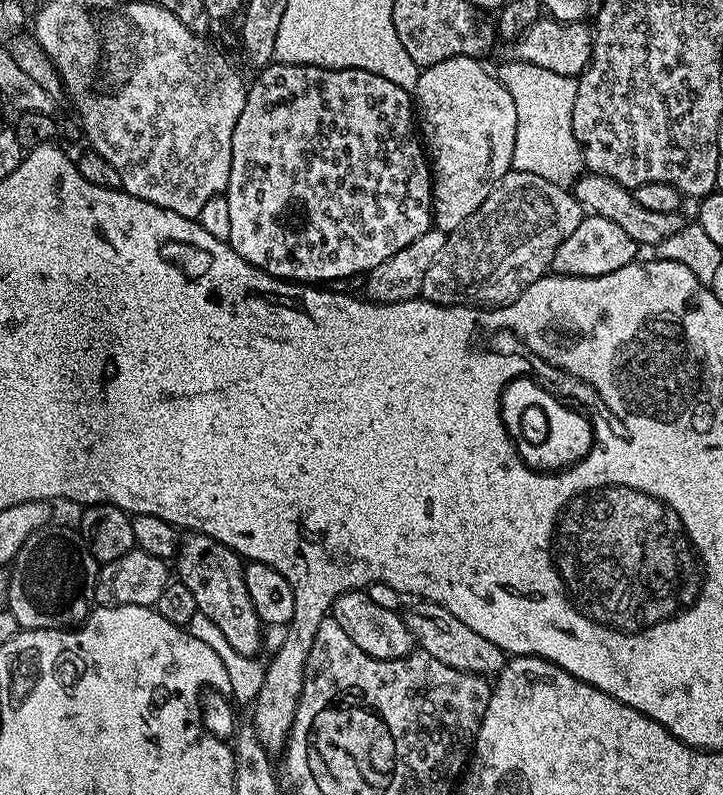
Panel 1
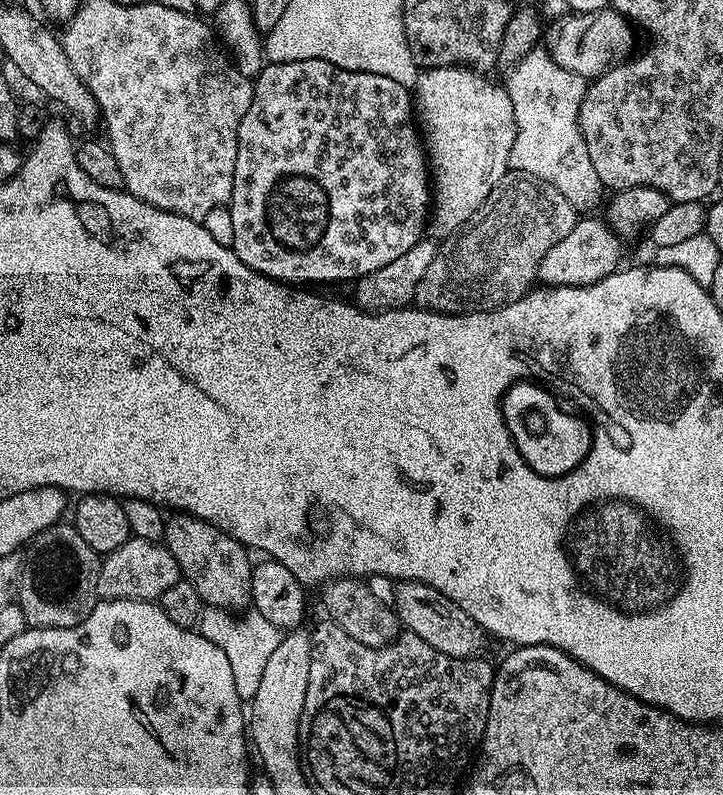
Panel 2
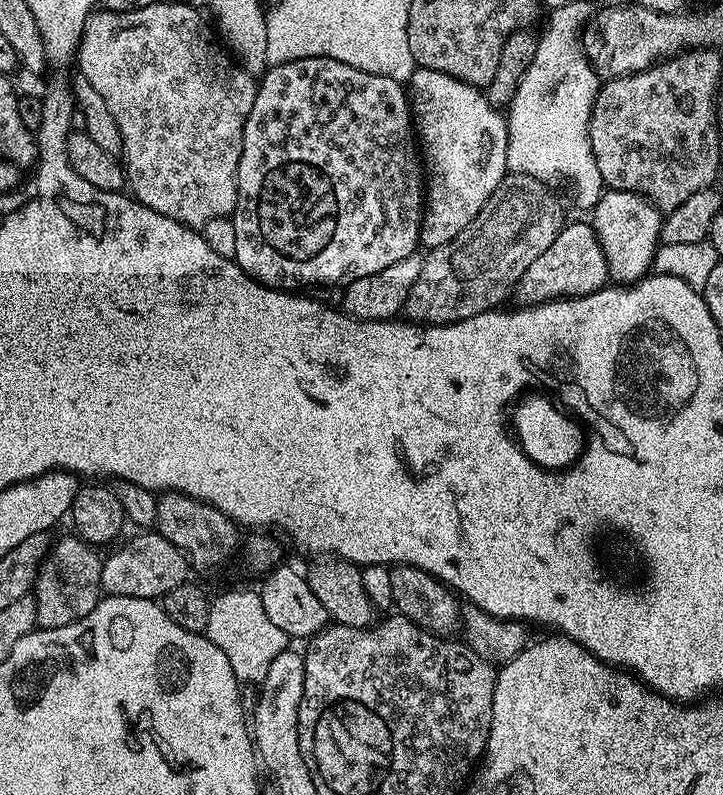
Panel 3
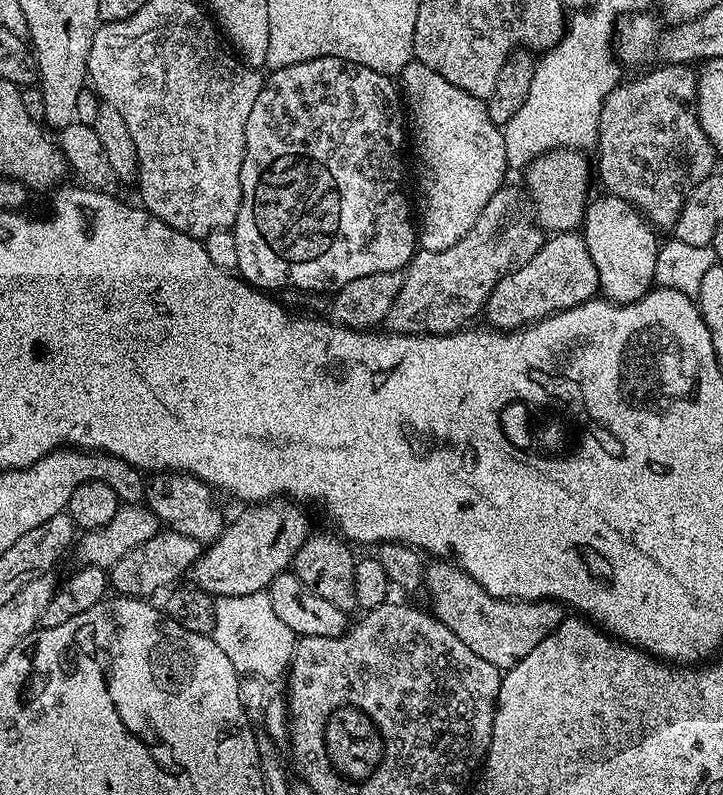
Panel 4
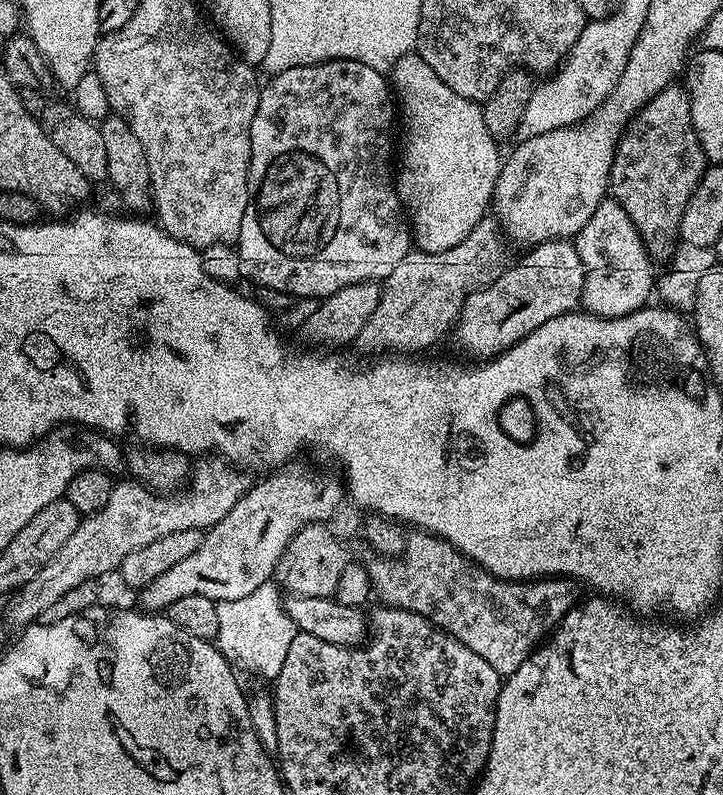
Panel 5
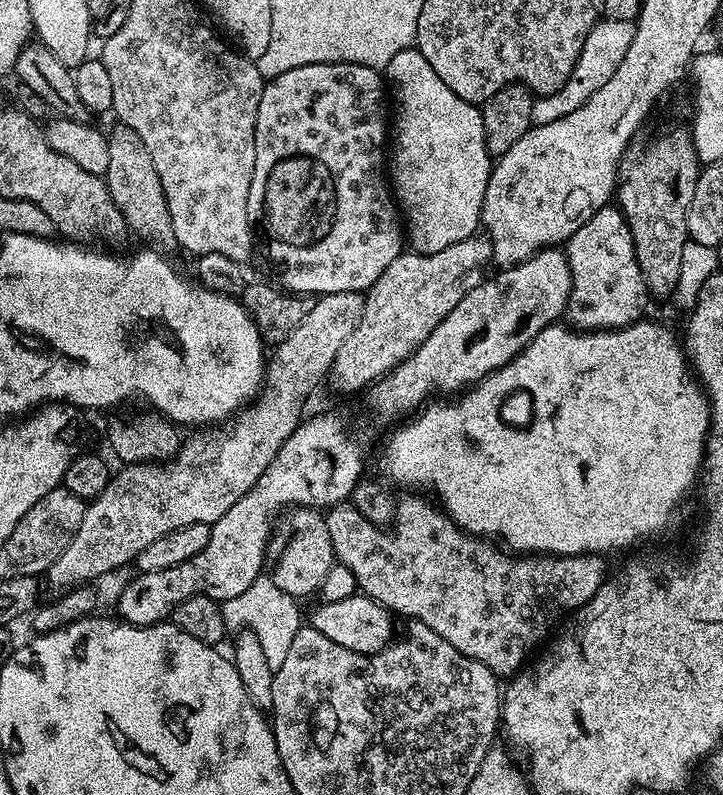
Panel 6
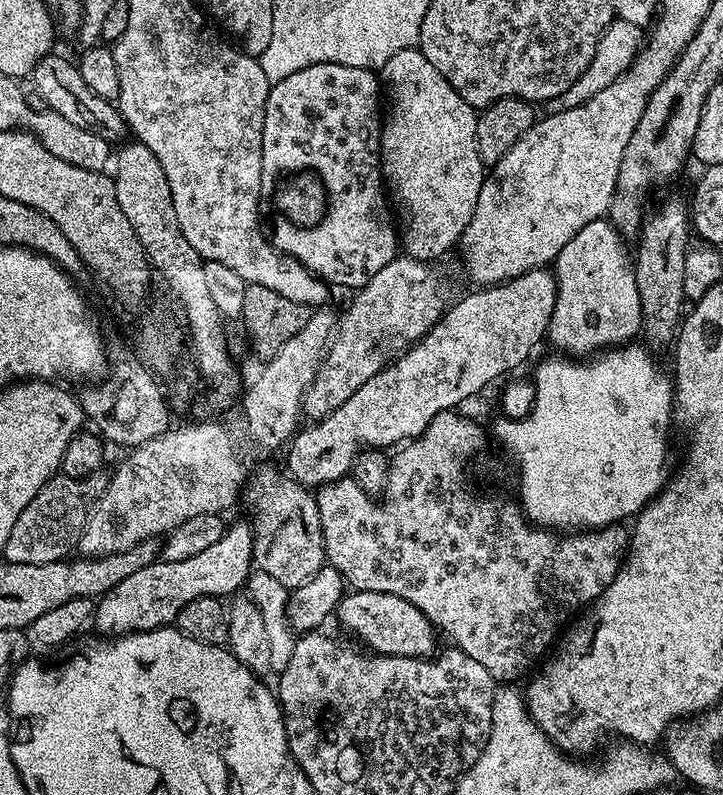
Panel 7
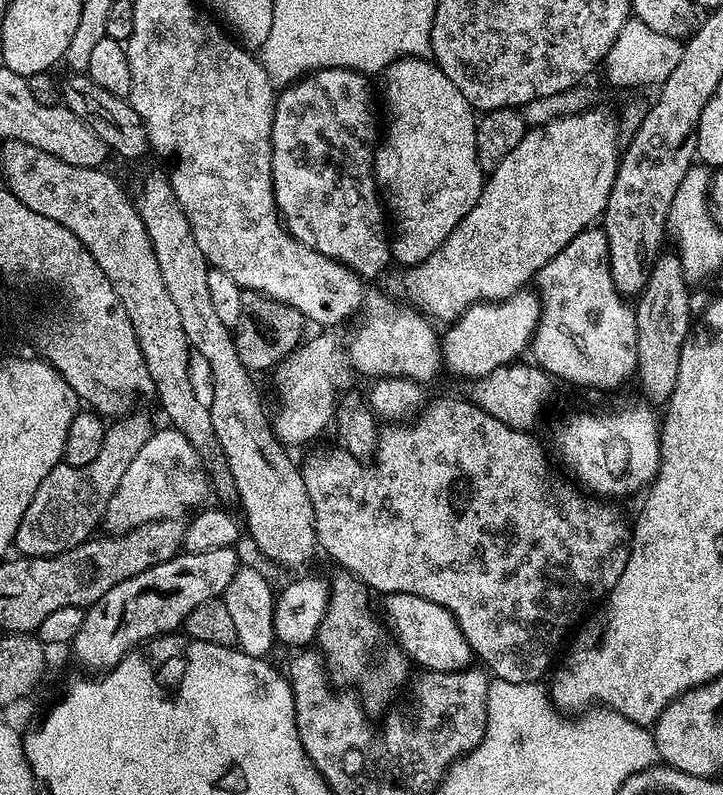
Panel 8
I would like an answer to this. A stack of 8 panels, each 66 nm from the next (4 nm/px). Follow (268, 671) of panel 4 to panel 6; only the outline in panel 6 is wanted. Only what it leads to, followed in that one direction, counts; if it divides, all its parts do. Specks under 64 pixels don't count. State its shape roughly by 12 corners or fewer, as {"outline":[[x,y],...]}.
{"outline":[[261,574],[223,601],[231,631],[256,634],[282,666],[302,626],[299,601]]}

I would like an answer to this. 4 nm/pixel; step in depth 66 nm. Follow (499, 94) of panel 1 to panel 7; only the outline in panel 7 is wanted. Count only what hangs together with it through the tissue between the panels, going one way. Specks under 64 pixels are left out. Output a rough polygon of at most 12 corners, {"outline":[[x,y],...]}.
{"outline":[[419,47],[378,69],[403,255],[455,249],[486,165],[477,109]]}

